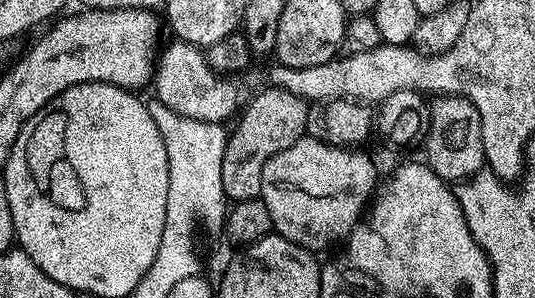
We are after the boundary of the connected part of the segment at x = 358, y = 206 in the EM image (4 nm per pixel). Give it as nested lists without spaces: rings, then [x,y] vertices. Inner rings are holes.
[[[303,137],[295,141],[295,145],[283,149],[283,153],[275,153],[275,157],[263,165],[263,185],[259,196],[267,205],[267,213],[271,213],[274,232],[314,253],[321,253],[336,239],[344,240],[349,236],[366,214],[367,204],[379,187],[377,167],[363,152],[361,149],[332,147],[318,139]]]

